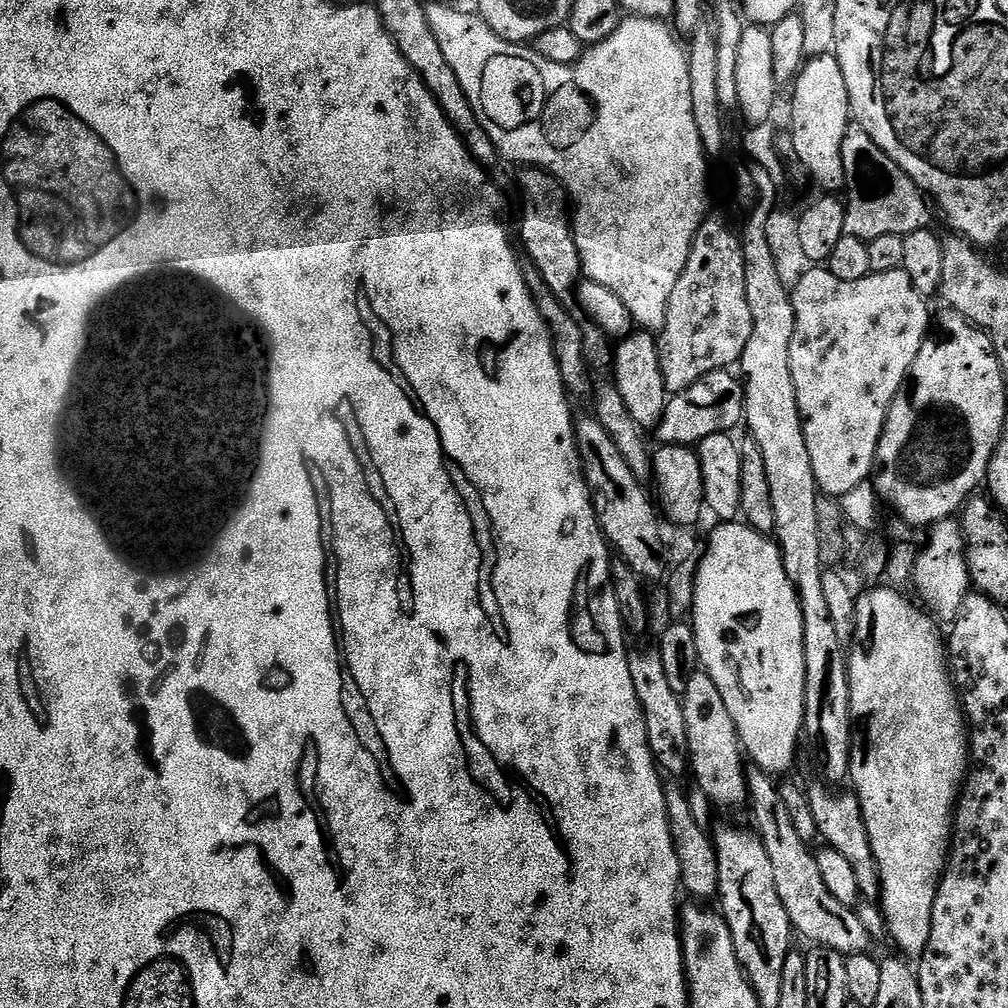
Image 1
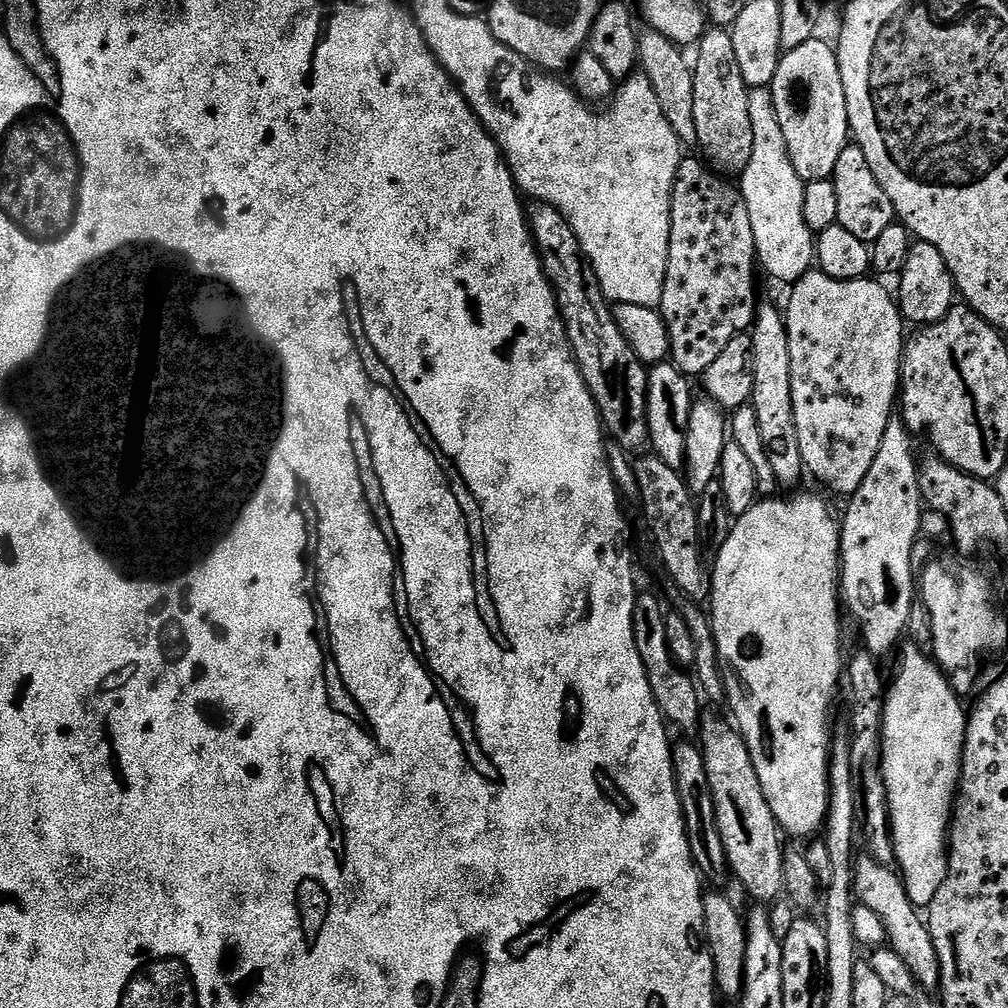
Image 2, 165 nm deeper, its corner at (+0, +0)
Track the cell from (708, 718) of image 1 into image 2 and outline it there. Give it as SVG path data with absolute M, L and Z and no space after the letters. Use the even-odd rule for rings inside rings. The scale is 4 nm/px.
M705 711L698 733L698 743L706 762L706 775L710 778L710 790L714 794L718 834L722 834L722 846L728 855L731 875L740 879L741 886L756 902L776 900L785 891L786 850L780 845L782 829L770 810L770 802L766 802L766 794L762 794L762 782L758 782L744 737L725 720Z

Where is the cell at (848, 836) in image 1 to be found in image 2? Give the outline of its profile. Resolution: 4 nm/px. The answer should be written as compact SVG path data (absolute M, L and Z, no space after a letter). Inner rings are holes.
M857 855L854 860L852 869L852 891L855 899L861 905L870 910L874 910L874 914L878 914L878 918L882 918L882 926L888 935L886 944L893 952L898 954L898 958L902 958L902 962L906 962L906 966L910 966L910 974L914 974L917 985L926 990L936 990L940 987L940 963L938 962L938 950L934 950L934 938L930 938L930 930L927 923L922 919L921 909L918 909L910 902L910 894L906 894L904 889L904 881L895 867L883 864L875 860L872 855Z

